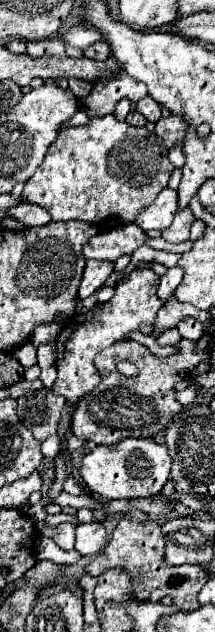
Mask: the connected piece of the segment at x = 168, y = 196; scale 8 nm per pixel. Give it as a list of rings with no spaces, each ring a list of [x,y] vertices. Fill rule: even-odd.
[[[166,187],[158,193],[154,203],[136,217],[134,223],[138,223],[144,231],[152,231],[152,229],[164,231],[164,229],[168,229],[168,225],[172,225],[172,219],[176,213],[178,213],[176,191]]]

